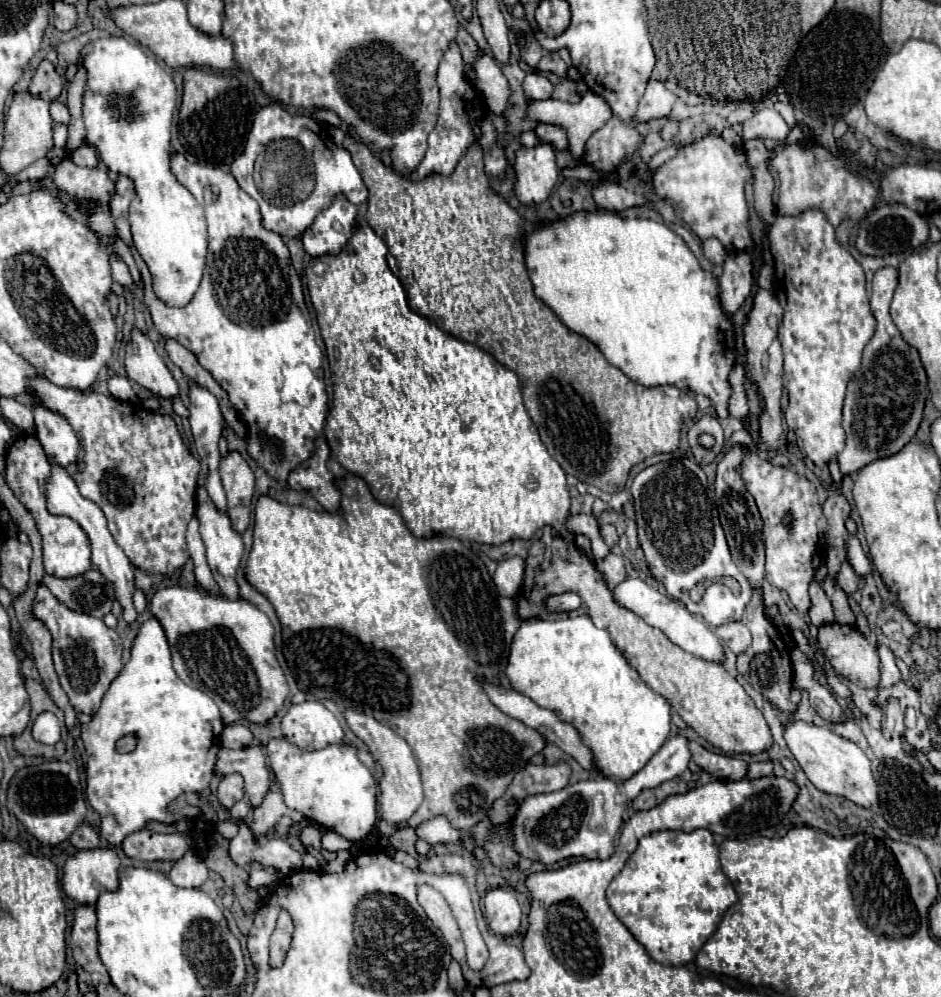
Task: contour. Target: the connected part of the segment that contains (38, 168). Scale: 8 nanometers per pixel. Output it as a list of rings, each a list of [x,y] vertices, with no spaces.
[[[41,158],[35,161],[32,165],[19,172],[17,175],[9,178],[5,184],[17,184],[26,179],[42,179],[48,175],[48,168],[51,165],[49,159]]]

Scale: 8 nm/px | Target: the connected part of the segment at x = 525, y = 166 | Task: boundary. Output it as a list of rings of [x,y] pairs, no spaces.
[[[540,143],[532,149],[522,147],[516,153],[516,197],[526,203],[542,203],[554,185],[558,183],[560,169],[556,163],[556,151],[550,143]]]

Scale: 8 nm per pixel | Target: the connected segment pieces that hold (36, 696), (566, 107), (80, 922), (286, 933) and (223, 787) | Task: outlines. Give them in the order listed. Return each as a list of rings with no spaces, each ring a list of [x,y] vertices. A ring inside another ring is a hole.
[[[26,679],[26,691],[30,693],[30,703],[32,703],[32,721],[30,721],[30,725],[34,723],[36,715],[40,715],[42,711],[52,711],[64,725],[64,713],[56,707],[56,703],[48,697],[46,689],[40,683],[36,683],[32,679]]]
[[[588,91],[588,93],[580,99],[580,103],[562,103],[562,101],[556,101],[556,99],[546,99],[546,101],[528,99],[526,117],[528,117],[530,121],[536,121],[536,123],[540,123],[540,121],[550,123],[550,121],[552,121],[554,125],[562,127],[562,129],[566,131],[566,135],[568,135],[570,153],[572,153],[574,161],[582,161],[584,151],[586,151],[586,141],[588,141],[588,137],[590,137],[594,131],[598,131],[598,129],[612,117],[612,109],[608,107],[608,103],[606,103],[600,95]]]
[[[76,905],[70,945],[72,945],[76,963],[84,971],[106,975],[106,967],[102,965],[98,957],[98,933],[96,933],[94,905]]]
[[[282,909],[278,915],[278,923],[272,933],[272,939],[270,939],[270,967],[280,967],[284,963],[286,951],[290,947],[292,931],[294,931],[292,917],[288,915],[286,909]]]
[[[222,775],[220,777],[220,785],[218,785],[218,801],[230,809],[236,801],[240,801],[244,797],[244,781],[242,775]]]

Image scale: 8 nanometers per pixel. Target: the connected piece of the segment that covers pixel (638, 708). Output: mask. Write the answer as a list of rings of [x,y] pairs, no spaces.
[[[576,615],[556,621],[522,621],[512,639],[506,677],[516,691],[530,697],[540,707],[554,711],[558,719],[572,723],[578,729],[584,745],[592,749],[596,771],[600,771],[600,775],[612,779],[614,783],[624,783],[624,779],[630,779],[636,771],[640,771],[670,735],[670,703],[662,695],[656,695],[638,677],[638,673],[624,659],[622,651],[614,647],[608,631],[598,629],[588,615]]]

